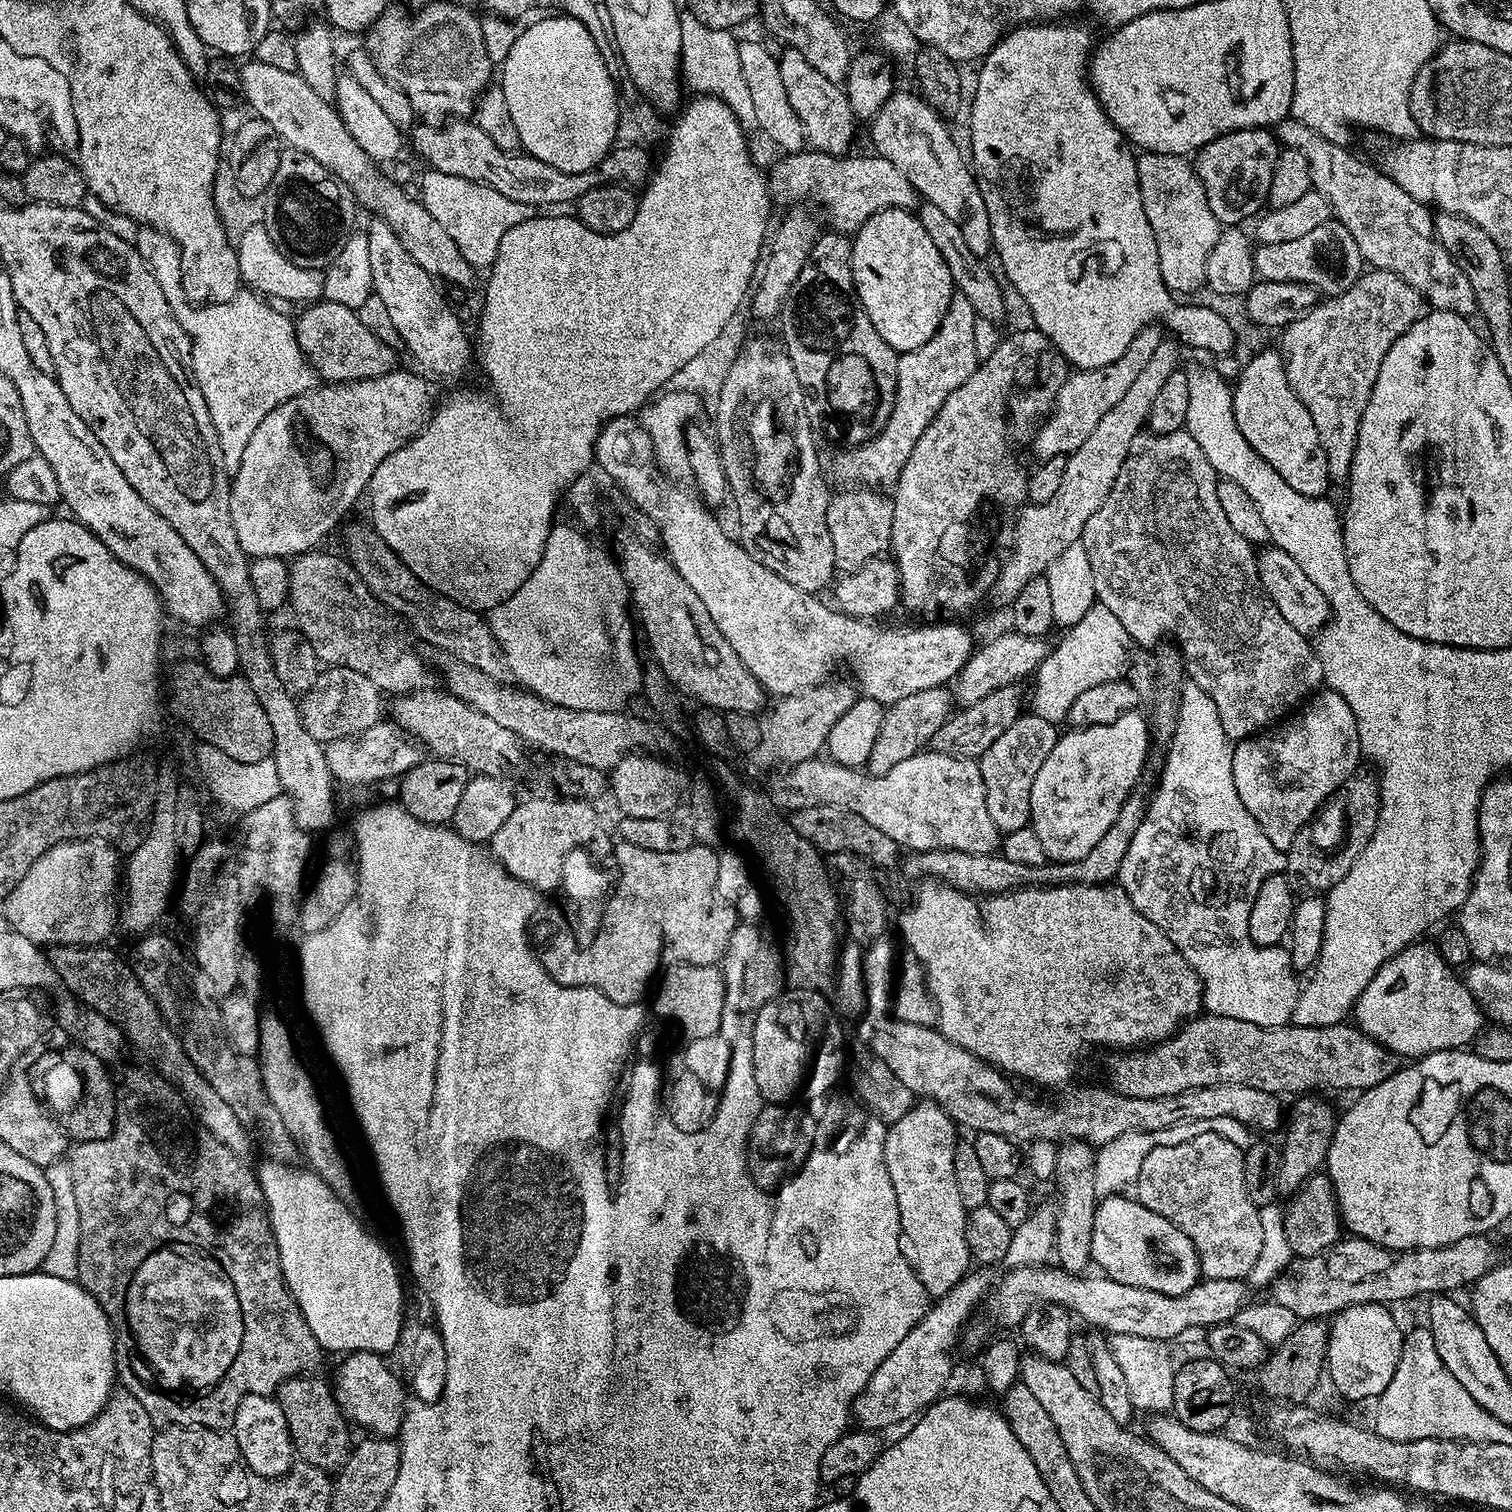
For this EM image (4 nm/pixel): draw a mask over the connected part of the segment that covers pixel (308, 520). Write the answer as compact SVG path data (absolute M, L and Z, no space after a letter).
M400 366L381 376L366 378L365 380L324 382L319 386L306 390L302 394L298 394L294 398L284 400L278 406L274 406L274 410L270 410L270 414L266 414L266 418L262 418L262 422L258 422L258 430L254 430L254 435L250 438L250 442L246 442L246 450L242 450L242 462L236 467L234 475L230 480L232 486L230 490L230 518L234 522L234 534L238 534L238 542L249 558L257 556L295 558L301 552L315 549L319 545L316 543L335 524L336 511L339 508L350 507L359 496L361 499L367 493L368 483L372 480L374 470L378 470L378 466L382 466L382 462L391 452L400 448L405 441L414 436L427 423L427 420L432 416L434 409L437 407L437 381L429 378L427 375L421 374L419 371L416 372L407 372L403 366Z

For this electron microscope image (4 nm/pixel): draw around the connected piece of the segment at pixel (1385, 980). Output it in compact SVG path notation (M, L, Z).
M1417 942L1407 945L1395 960L1381 963L1379 971L1372 975L1372 984L1366 986L1366 990L1362 990L1356 997L1354 1024L1361 1032L1377 1040L1397 1056L1419 1058L1435 1052L1467 1049L1485 1027L1486 1017L1478 1001L1468 993L1461 977L1444 961L1435 943Z

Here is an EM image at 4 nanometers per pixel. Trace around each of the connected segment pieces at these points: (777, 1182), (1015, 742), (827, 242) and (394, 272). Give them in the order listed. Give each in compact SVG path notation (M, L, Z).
M773 1104L761 1107L752 1117L752 1126L748 1130L748 1169L754 1178L757 1188L765 1190L780 1190L793 1178L799 1177L800 1169L809 1163L816 1147L818 1120L814 1115L803 1112L803 1107L788 1104Z
M1022 714L1014 726L990 746L990 750L978 757L982 782L986 786L986 810L1002 834L1029 827L1032 818L1030 790L1034 787L1034 777L1038 775L1042 762L1046 762L1050 750L1054 750L1057 739L1057 725L1035 714Z
M835 230L825 231L818 237L812 251L812 256L806 262L806 266L802 266L802 274L798 274L798 278L794 282L790 294L784 300L784 307L781 308L778 317L780 332L784 335L782 347L787 352L790 362L794 362L794 372L798 374L798 382L802 386L804 397L808 399L808 417L811 418L813 425L823 435L825 432L828 436L841 436L845 440L843 443L848 446L865 444L867 440L873 440L886 426L886 422L890 418L890 410L894 406L894 398L896 397L896 357L898 355L885 342L882 334L878 334L878 330L874 330L874 322L870 322L870 318L865 314L859 298L856 297L856 287L854 286L854 278L852 277L852 242L853 237L851 235Z
M376 218L372 222L366 229L370 246L372 290L386 305L400 335L401 345L405 349L408 347L413 358L421 364L419 367L433 377L462 375L468 363L474 360L474 346L468 342L455 310L440 293L441 285L430 273L422 270L422 266L418 266L410 254L406 254L402 242L398 242L398 234L394 234L394 230L390 230L384 220Z

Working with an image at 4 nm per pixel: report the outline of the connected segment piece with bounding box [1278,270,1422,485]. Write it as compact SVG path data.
M1368 270L1360 275L1354 286L1350 286L1350 290L1340 296L1321 299L1279 333L1278 351L1284 358L1288 381L1302 406L1310 410L1310 418L1314 418L1314 430L1318 430L1318 442L1322 442L1322 450L1326 450L1328 478L1333 485L1343 485L1348 479L1354 450L1358 446L1358 426L1366 410L1366 402L1370 402L1378 370L1382 370L1382 358L1386 358L1386 350L1390 350L1390 346L1410 330L1412 323L1420 319L1420 304L1420 293L1402 282L1402 278L1389 272Z

